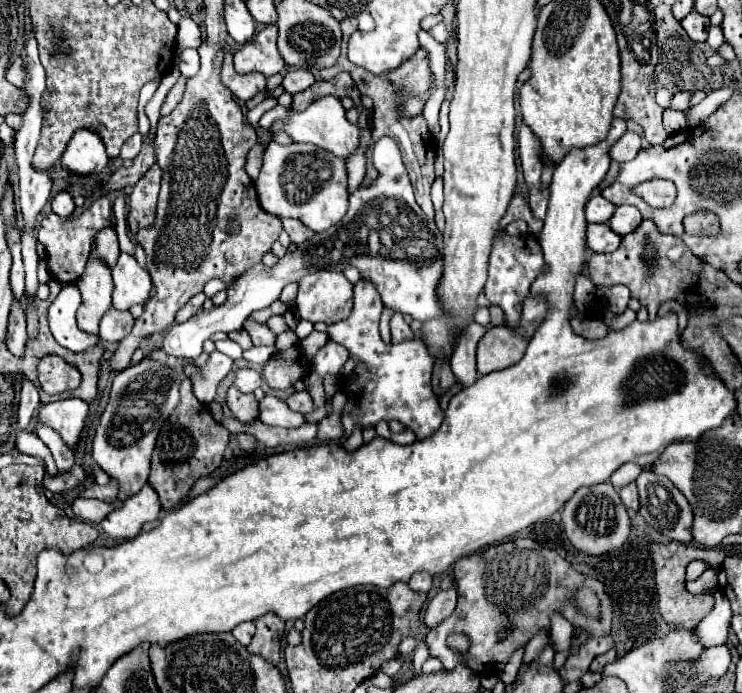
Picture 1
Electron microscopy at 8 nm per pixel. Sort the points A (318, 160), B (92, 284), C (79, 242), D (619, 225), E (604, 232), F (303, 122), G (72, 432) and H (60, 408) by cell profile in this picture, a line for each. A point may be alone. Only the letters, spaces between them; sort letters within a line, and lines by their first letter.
A
B
C
D
E
F
G H

